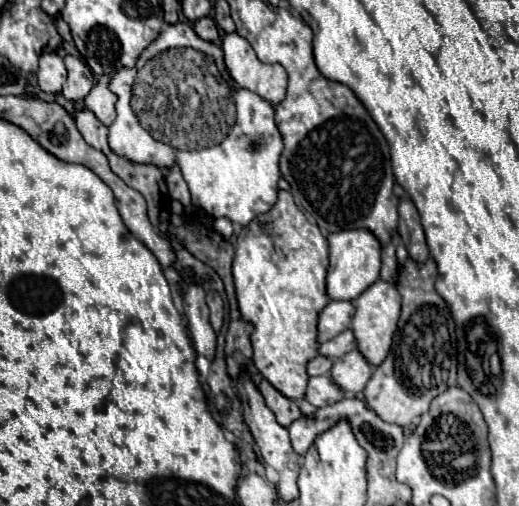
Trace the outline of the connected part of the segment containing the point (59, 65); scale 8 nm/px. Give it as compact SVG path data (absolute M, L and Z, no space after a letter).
M45 53L39 59L39 71L37 71L37 83L45 93L61 93L61 87L67 79L67 69L63 65L63 59L55 53Z

